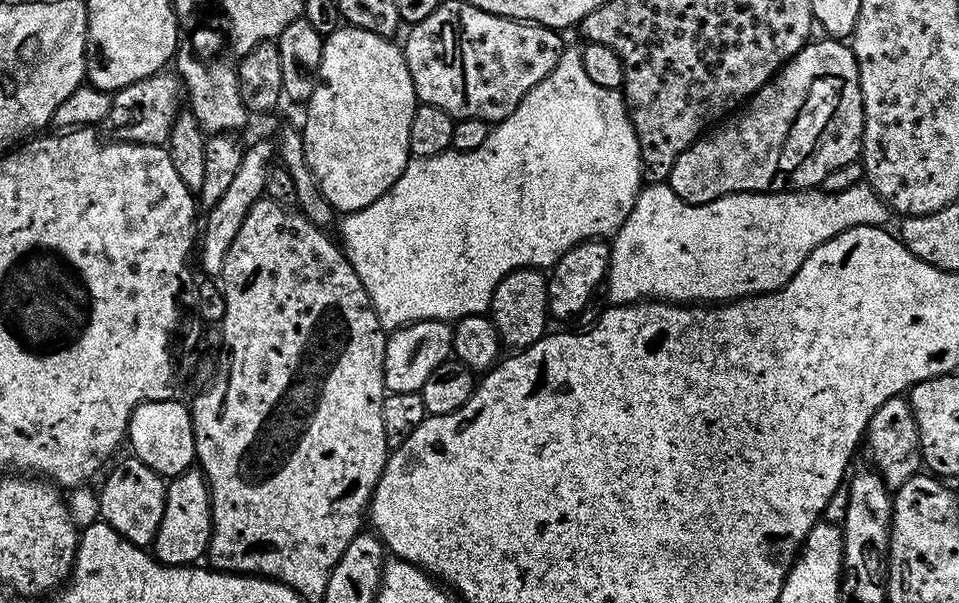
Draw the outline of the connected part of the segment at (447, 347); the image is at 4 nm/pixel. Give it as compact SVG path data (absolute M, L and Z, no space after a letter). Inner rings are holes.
M431 320L421 324L410 324L406 328L393 331L387 337L384 349L384 387L389 393L423 393L430 374L438 366L449 363L456 350L456 334L451 323Z

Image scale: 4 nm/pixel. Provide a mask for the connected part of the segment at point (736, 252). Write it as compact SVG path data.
M652 182L641 191L636 200L636 205L632 207L632 213L626 218L626 222L616 233L611 241L612 245L612 265L608 267L606 277L606 289L611 303L616 306L636 306L641 302L663 302L669 306L688 306L693 302L708 302L704 300L720 300L716 302L739 302L757 296L767 296L781 292L790 281L796 277L798 270L814 254L814 250L819 244L825 244L828 240L833 240L841 232L848 232L851 228L858 228L869 223L868 211L872 208L872 200L877 199L877 194L867 183L861 182L848 188L844 192L827 194L823 196L823 191L812 190L807 194L792 194L796 196L776 196L772 192L736 192L733 196L723 196L709 204L687 204L680 195L674 191L667 183Z

